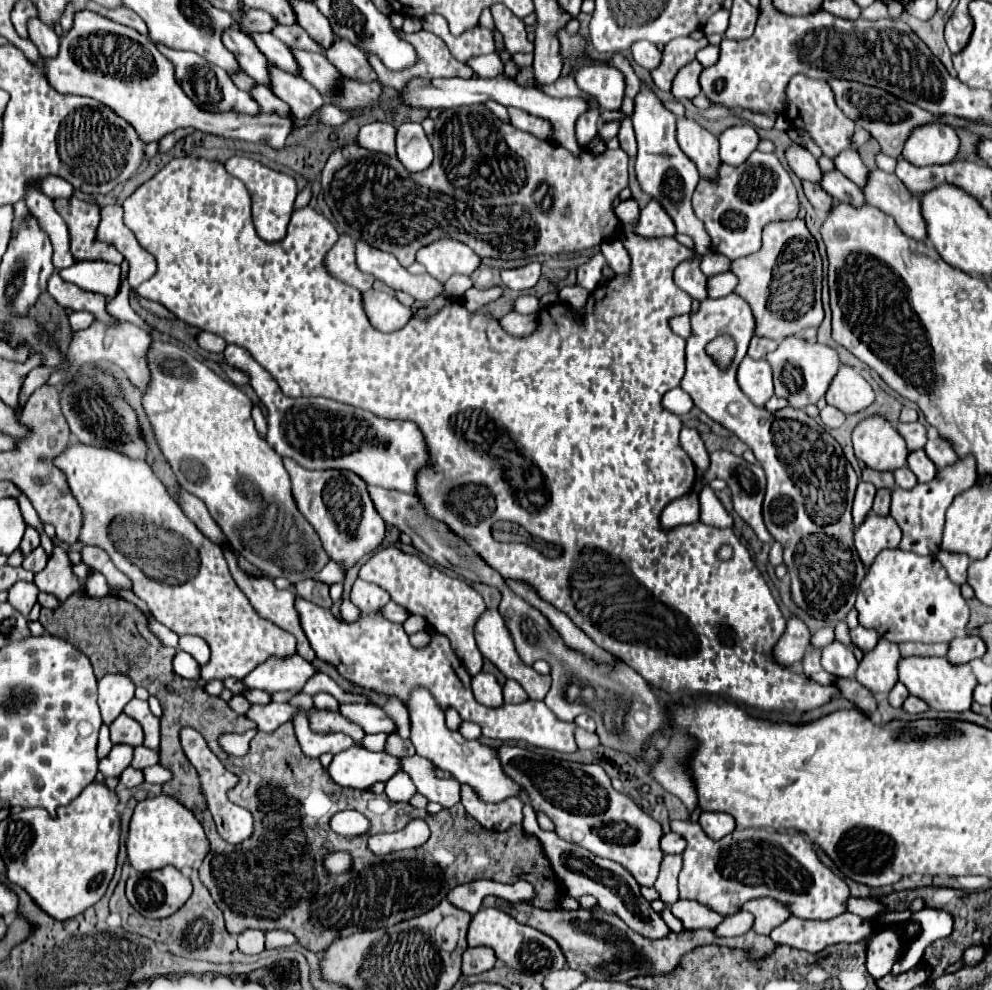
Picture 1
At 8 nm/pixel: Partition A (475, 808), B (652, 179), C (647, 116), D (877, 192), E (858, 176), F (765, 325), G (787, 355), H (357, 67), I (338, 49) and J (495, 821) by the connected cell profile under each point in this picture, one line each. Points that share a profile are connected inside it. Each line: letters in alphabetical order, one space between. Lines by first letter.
A J
B C
D
E
F
G
H I

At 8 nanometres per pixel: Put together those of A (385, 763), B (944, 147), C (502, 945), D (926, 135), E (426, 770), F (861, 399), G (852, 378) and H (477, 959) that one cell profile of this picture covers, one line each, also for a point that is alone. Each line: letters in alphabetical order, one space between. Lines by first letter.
A
B D
C
E
F G
H

